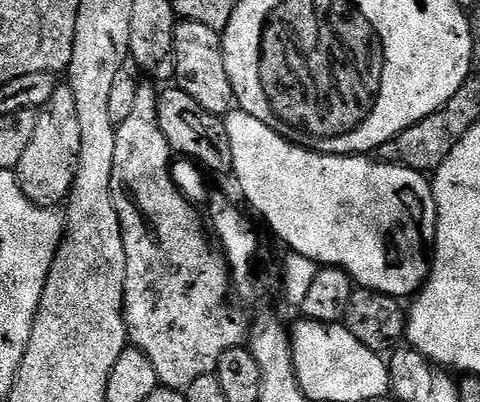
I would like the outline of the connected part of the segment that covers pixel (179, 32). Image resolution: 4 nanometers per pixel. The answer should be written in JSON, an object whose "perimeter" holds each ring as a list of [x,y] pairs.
{"perimeter":[[[178,19],[174,22],[172,35],[174,48],[173,84],[184,95],[196,99],[204,111],[212,111],[212,115],[225,118],[235,108],[234,88],[228,79],[228,67],[224,67],[224,51],[222,50],[222,34],[212,27],[204,27],[204,23]]]}

